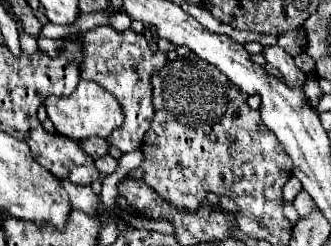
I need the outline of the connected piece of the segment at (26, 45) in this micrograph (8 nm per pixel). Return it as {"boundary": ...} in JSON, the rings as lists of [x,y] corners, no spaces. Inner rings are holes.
{"boundary":[[[17,20],[17,26],[19,26],[19,40],[21,40],[21,50],[25,54],[35,54],[37,52],[37,38],[33,38],[31,34],[23,32],[23,24],[19,24]]]}

